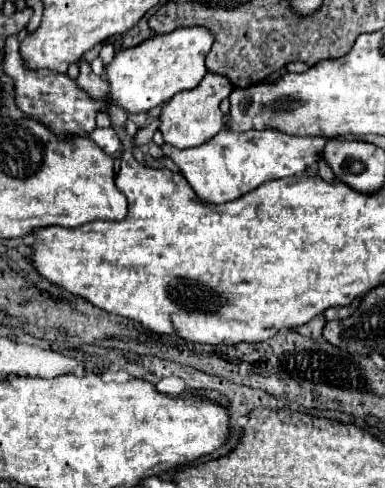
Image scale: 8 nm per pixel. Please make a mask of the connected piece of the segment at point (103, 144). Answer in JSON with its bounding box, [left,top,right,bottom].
[90,129,120,155]

